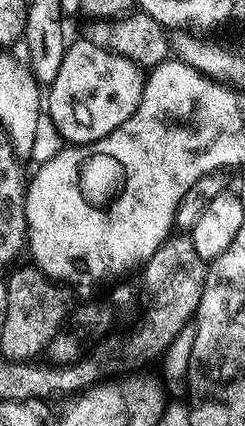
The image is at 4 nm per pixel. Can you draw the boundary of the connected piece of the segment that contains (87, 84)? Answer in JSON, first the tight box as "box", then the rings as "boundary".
{"box":[61,39,145,145],"boundary":[[[79,39],[75,44],[72,42],[64,57],[67,63],[61,61],[63,87],[67,87],[67,91],[75,91],[75,95],[87,103],[87,111],[95,115],[95,123],[87,127],[87,135],[75,135],[75,145],[90,145],[97,139],[104,139],[131,118],[141,101],[145,75],[133,61],[121,57],[98,41],[90,43],[87,39]]]}

